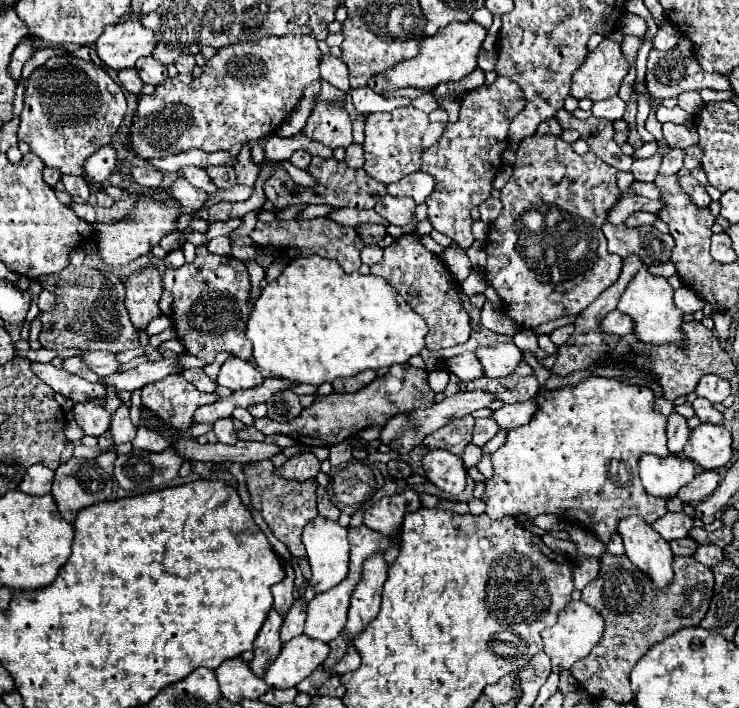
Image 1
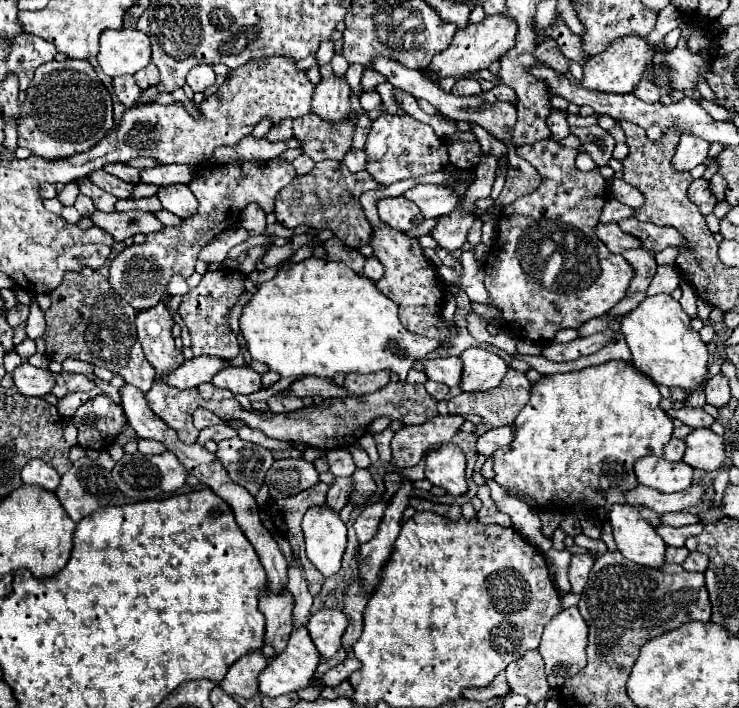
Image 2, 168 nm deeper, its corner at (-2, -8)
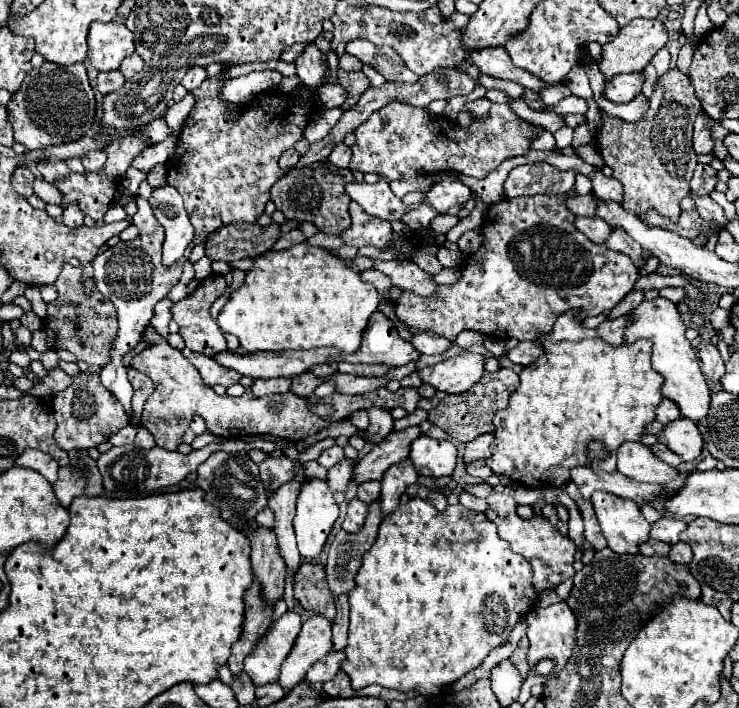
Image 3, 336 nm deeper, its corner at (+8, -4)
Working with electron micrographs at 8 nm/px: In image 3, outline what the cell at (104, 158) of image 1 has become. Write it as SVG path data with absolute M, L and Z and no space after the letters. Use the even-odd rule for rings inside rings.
M36 178L36 182L34 182L34 194L40 196L42 200L46 200L48 204L62 204L62 198L64 198L64 194L58 192L58 188L52 186L52 184L48 184L44 178Z

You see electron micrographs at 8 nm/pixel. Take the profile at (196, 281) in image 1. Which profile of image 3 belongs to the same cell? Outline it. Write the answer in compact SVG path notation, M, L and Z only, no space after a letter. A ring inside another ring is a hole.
M210 274L208 278L204 278L198 288L188 294L184 300L176 302L170 312L172 312L172 320L180 326L180 336L184 338L186 346L192 350L192 352L198 352L198 354L204 354L204 356L212 356L214 352L222 352L226 350L226 338L220 330L220 326L216 324L216 320L210 318L208 314L208 308L210 304L226 290L226 282L224 282L224 276L220 274Z

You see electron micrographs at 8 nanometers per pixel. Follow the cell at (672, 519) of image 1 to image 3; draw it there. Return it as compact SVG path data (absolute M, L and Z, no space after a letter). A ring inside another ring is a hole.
M662 518L658 522L652 524L652 530L650 530L650 536L654 540L662 540L666 544L676 544L680 538L678 534L686 530L686 522L682 520L676 520L676 518Z

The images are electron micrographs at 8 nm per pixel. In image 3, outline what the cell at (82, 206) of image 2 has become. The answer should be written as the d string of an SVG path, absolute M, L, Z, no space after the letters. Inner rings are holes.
M68 204L68 206L64 208L64 224L66 224L68 228L76 228L76 226L80 226L82 222L84 222L82 210L80 210L76 204Z

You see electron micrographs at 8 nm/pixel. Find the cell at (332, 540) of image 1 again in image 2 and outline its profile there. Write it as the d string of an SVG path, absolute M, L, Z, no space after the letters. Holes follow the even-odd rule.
M328 504L308 508L302 520L302 530L308 560L324 576L336 574L346 550L346 524L340 516Z

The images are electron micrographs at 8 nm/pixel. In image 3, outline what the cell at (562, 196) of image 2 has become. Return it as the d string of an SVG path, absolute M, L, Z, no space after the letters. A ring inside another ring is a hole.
M570 190L558 196L520 196L514 200L500 200L498 204L488 206L486 216L482 220L484 242L474 254L464 258L460 268L460 282L456 286L438 286L434 298L420 298L412 292L404 292L402 300L398 300L398 304L394 306L396 316L408 322L412 332L430 330L442 334L448 340L456 340L456 334L462 330L476 330L502 340L538 340L540 336L550 334L556 318L568 310L580 310L580 318L584 318L586 314L596 316L612 310L634 288L638 270L634 268L628 256L612 252L606 246L592 244L582 232L578 232L578 228L574 226L576 216L566 206L566 200L576 194L576 190ZM546 248L550 248L548 258L544 256ZM540 264L542 268L546 268L546 274L538 268ZM556 274L560 278L556 278L556 282L552 284L552 276ZM550 292L554 292L554 296L550 296Z

